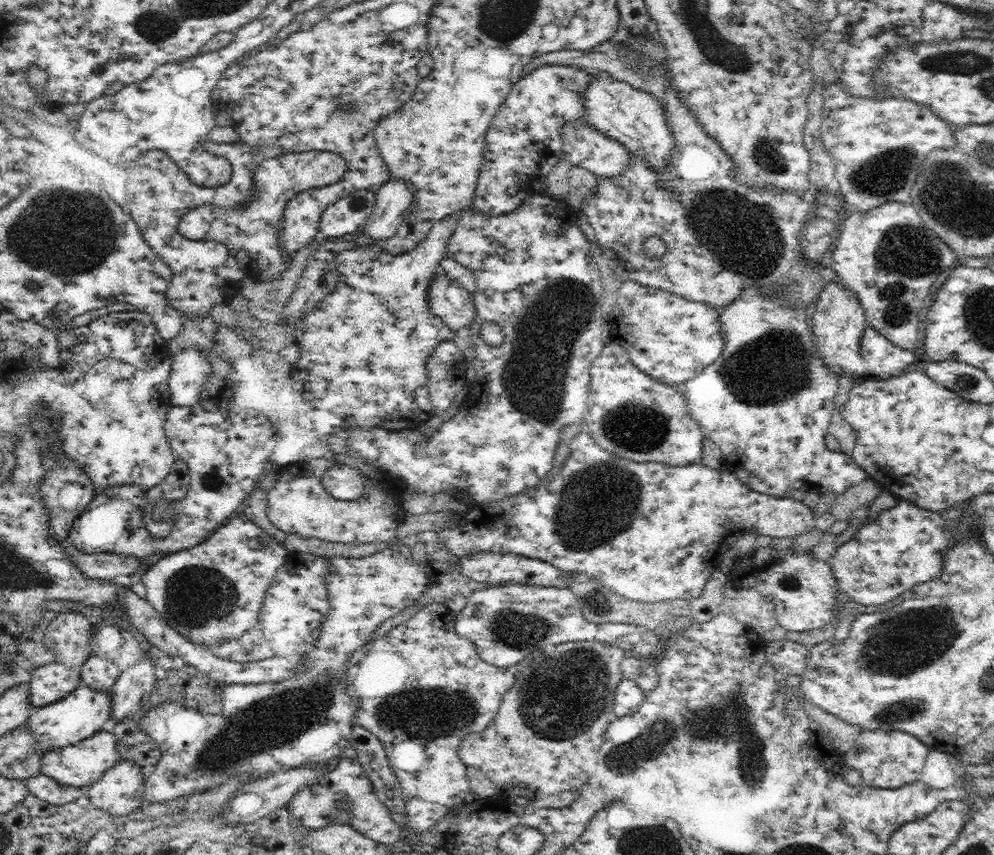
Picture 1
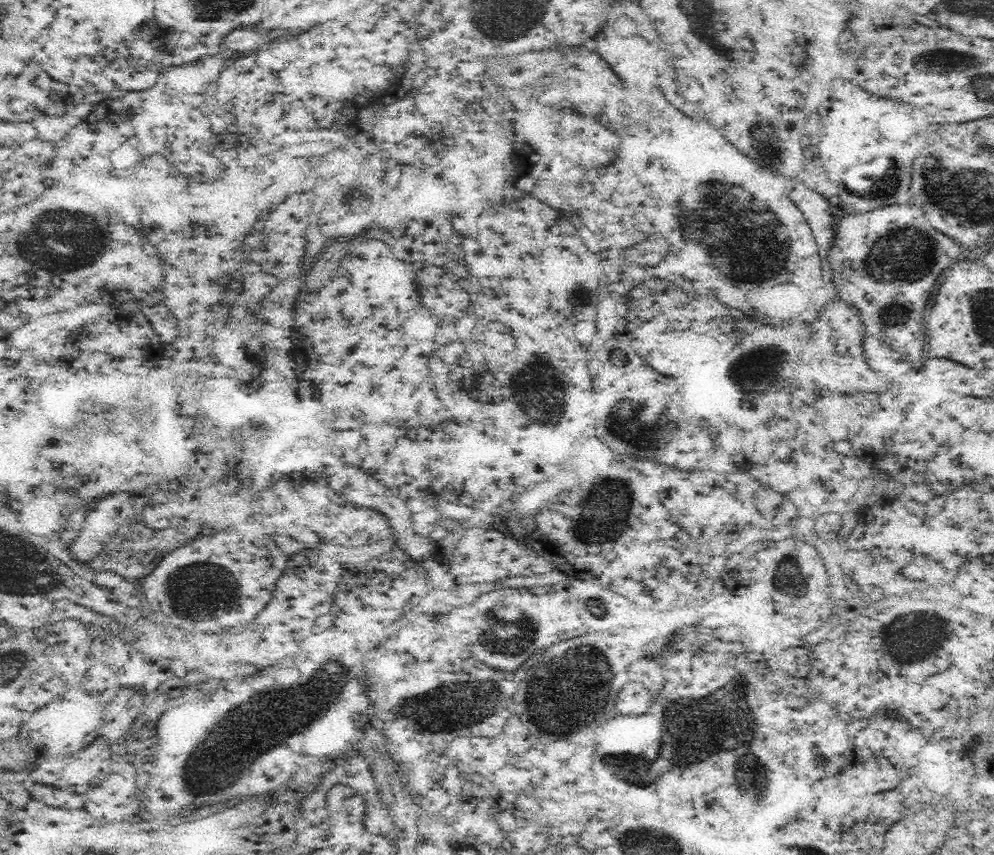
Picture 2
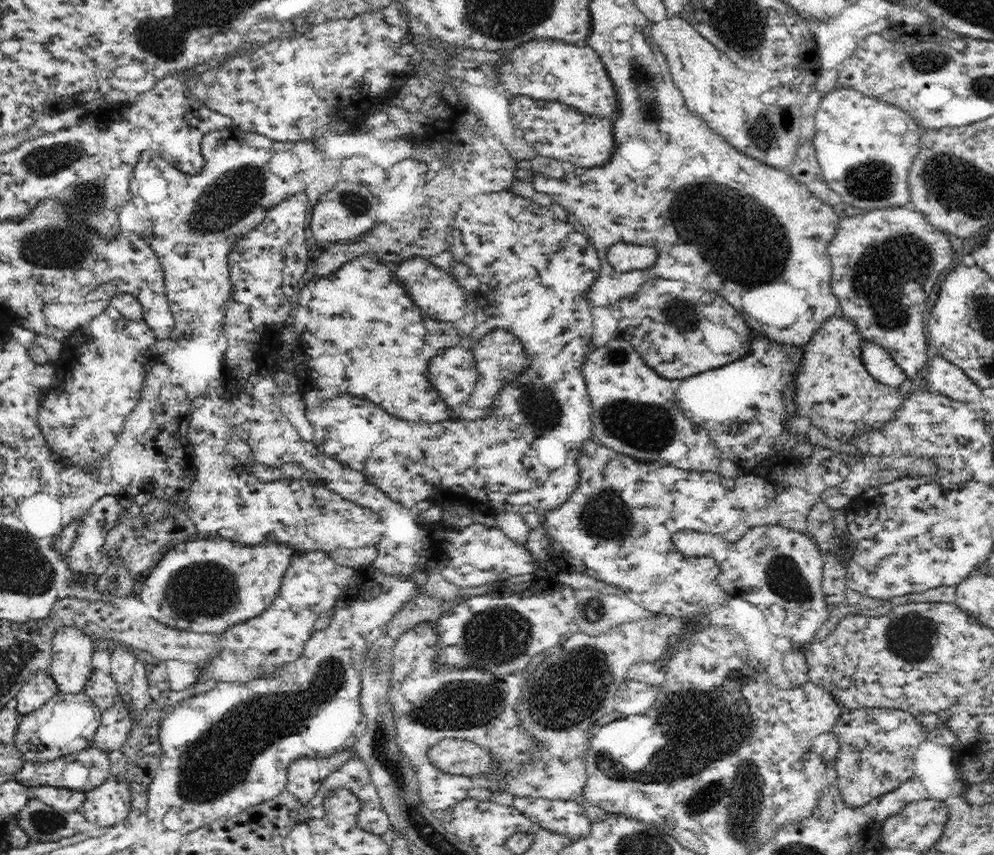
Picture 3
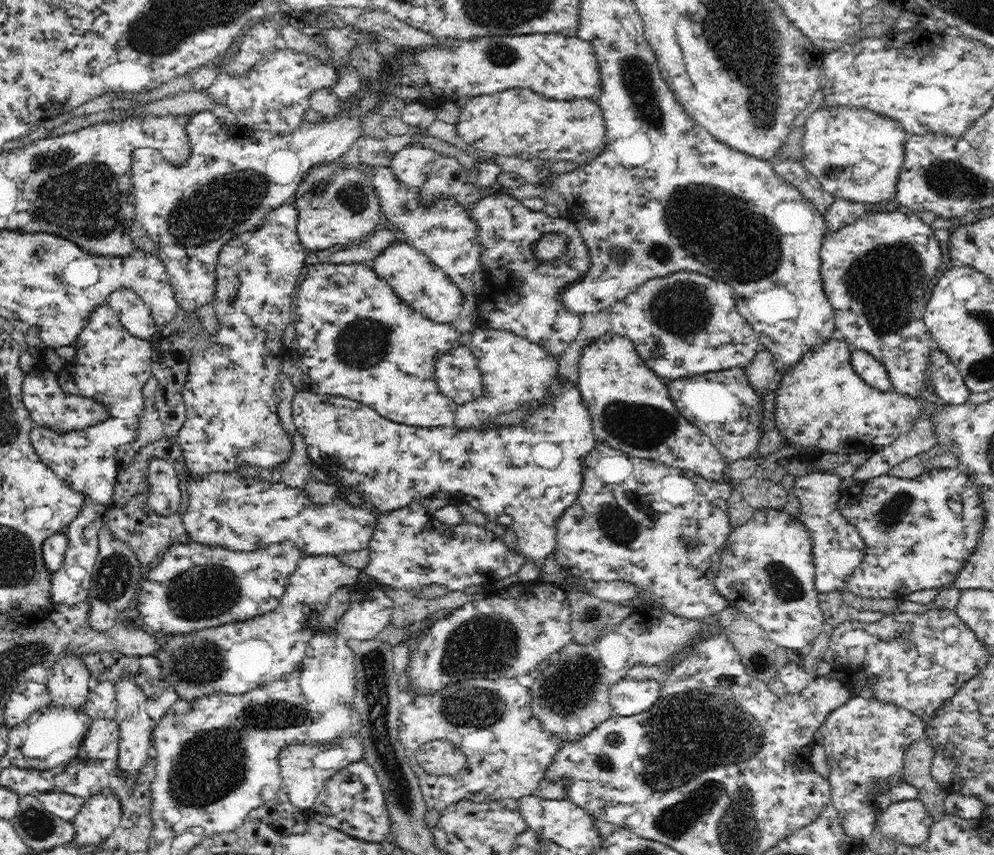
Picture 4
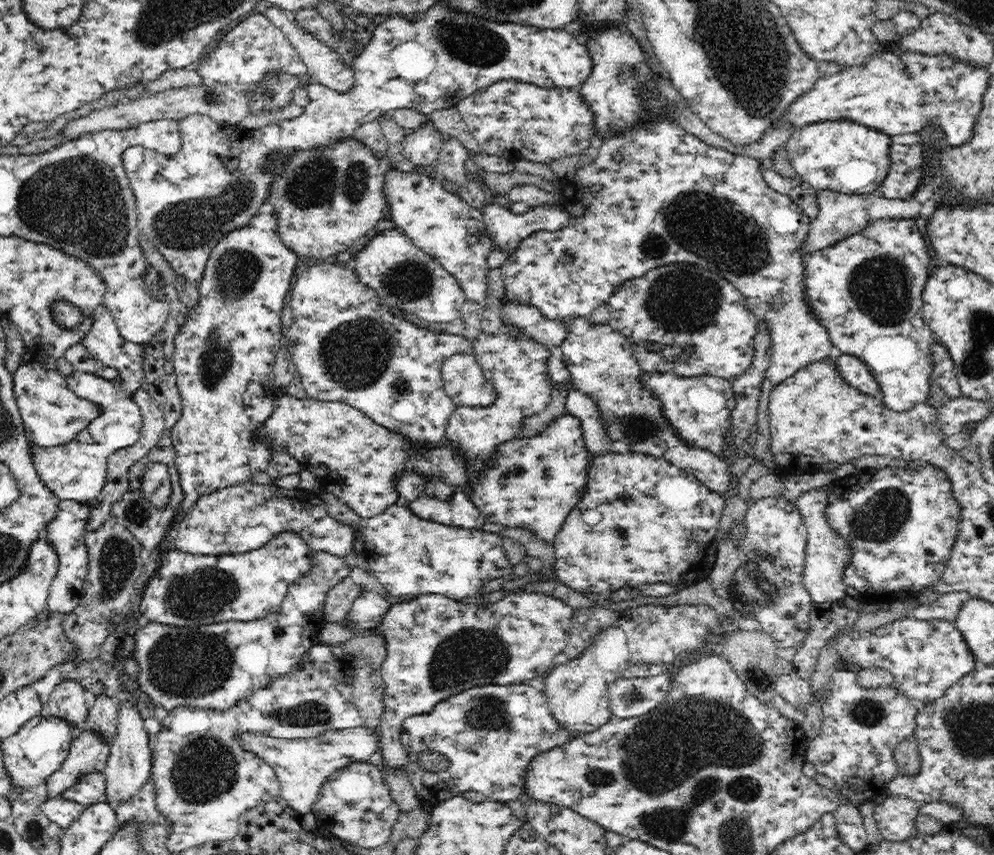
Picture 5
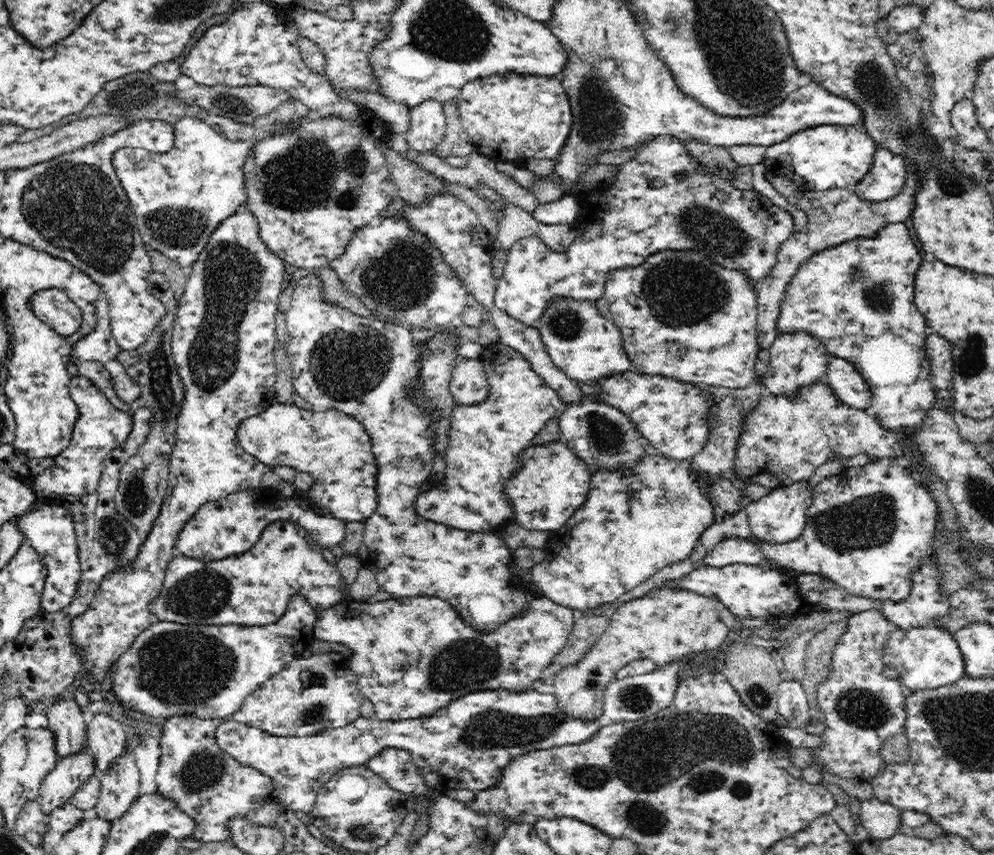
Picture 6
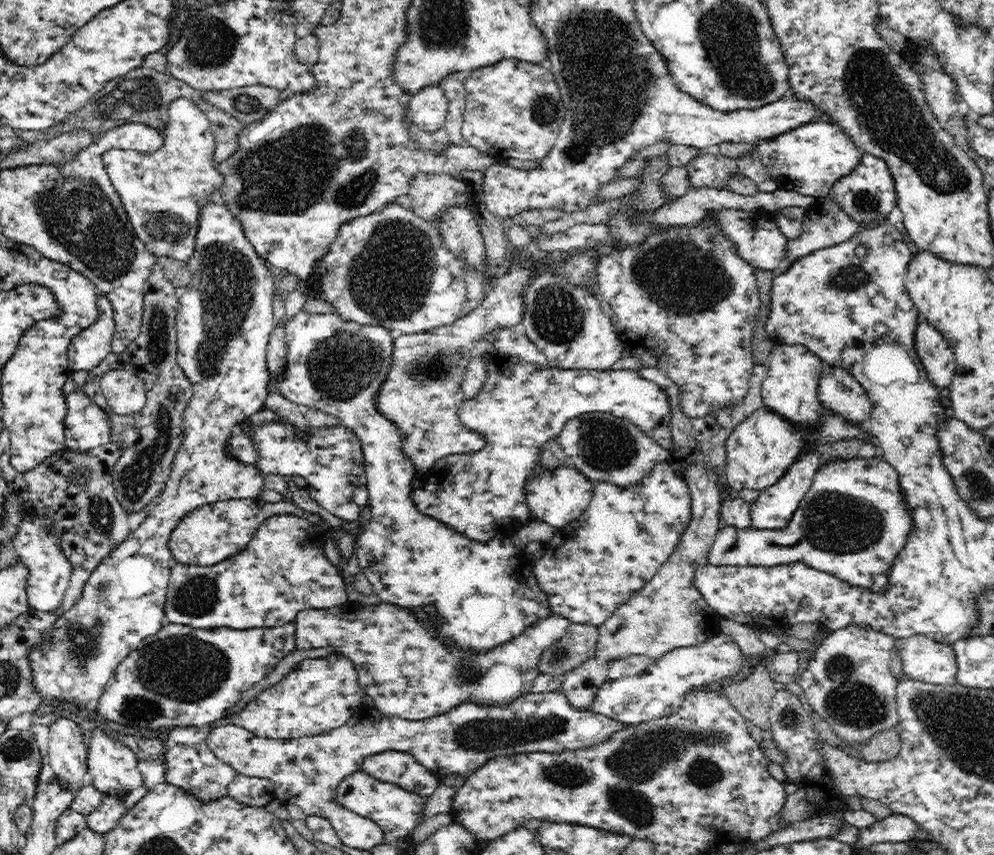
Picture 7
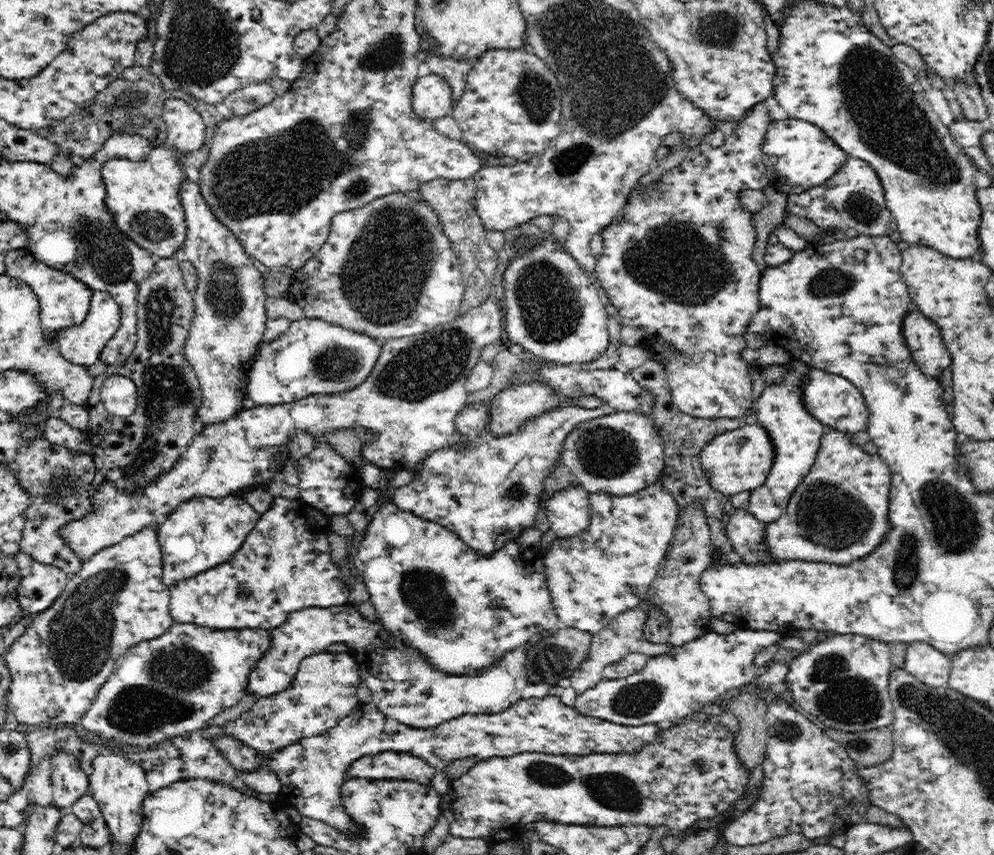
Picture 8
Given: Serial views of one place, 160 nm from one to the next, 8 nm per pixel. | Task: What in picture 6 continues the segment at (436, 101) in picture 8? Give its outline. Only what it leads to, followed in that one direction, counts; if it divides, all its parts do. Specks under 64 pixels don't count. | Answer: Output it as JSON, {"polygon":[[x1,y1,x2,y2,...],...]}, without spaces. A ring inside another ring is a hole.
{"polygon":[[426,101,411,110,411,122,408,131,404,134,406,149,414,153,414,157,433,155,434,150,442,144,447,132,447,121,443,112,443,105,436,101]]}

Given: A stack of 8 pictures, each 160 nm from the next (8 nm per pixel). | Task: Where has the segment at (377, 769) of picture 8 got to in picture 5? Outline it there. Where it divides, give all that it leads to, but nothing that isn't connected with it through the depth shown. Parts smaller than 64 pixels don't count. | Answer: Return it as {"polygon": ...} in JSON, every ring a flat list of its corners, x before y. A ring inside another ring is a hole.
{"polygon":[[516,592,515,594,507,595,499,602,492,602,492,604,463,604,460,601,450,599,447,596,440,594,432,595,419,595,418,598,413,601,400,603,394,605,392,610,388,612,388,616,384,618,383,625,380,629,384,631,384,635,387,637,388,656,382,666,382,676,386,683,386,712,382,717,382,744,383,753,387,762,392,766,404,767,407,760,407,752,404,745,401,743,401,735,403,734,403,725,407,717,412,714,418,714,421,711,430,711,436,703,442,702,449,695,456,694,461,690,466,690,471,686,488,685,511,685,512,682,521,684,524,680,531,678,542,677,554,666,554,657,557,653,562,652,565,646,568,644,568,637,572,632,572,620,573,609,562,602,560,598,554,598,554,596,548,596,548,594,540,594,540,592]]}

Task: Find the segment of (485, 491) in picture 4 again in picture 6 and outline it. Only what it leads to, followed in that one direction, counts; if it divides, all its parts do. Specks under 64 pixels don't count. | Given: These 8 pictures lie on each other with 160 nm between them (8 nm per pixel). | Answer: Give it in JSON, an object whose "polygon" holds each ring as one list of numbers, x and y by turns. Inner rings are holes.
{"polygon":[[275,400,262,414,244,419,239,428,240,446,254,454,264,464,287,465,297,471,307,472,317,483,309,490,311,501,324,506,339,519,362,521,370,518,379,505,379,463,375,454,374,438,370,431,349,412,337,408,316,410,292,402],[566,438,526,446,517,456,516,468,504,480,500,490,512,509,512,522,542,532,552,533,562,528,588,496,590,471,589,464,571,449]]}

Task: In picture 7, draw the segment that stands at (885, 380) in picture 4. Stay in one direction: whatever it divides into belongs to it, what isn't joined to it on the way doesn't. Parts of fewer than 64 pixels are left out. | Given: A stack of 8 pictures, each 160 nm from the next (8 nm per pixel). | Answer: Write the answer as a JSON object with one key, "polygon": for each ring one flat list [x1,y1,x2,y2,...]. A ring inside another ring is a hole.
{"polygon":[[825,363,819,385,819,399,823,408,827,407,858,422,869,418,872,401,847,367]]}

